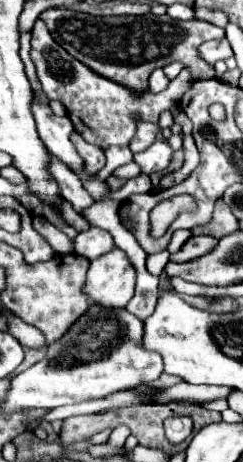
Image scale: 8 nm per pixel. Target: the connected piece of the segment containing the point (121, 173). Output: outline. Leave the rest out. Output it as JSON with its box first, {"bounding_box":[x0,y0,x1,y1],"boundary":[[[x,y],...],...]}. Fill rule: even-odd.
{"bounding_box":[113,163,141,179],"boundary":[[[127,163],[127,165],[121,165],[121,167],[117,167],[115,171],[113,171],[113,175],[115,177],[123,177],[123,179],[131,179],[131,177],[137,177],[141,173],[141,169],[137,167],[137,163]]]}

